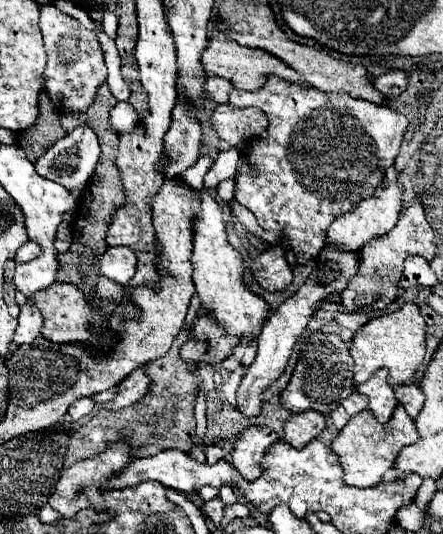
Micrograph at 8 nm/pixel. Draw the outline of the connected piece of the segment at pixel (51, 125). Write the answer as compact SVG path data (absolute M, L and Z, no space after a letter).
M42 91L38 99L38 117L36 123L20 133L16 133L16 145L24 149L28 159L34 163L40 155L44 155L58 139L66 135L66 131L60 125L60 113L54 109L52 101L48 99L48 93Z

